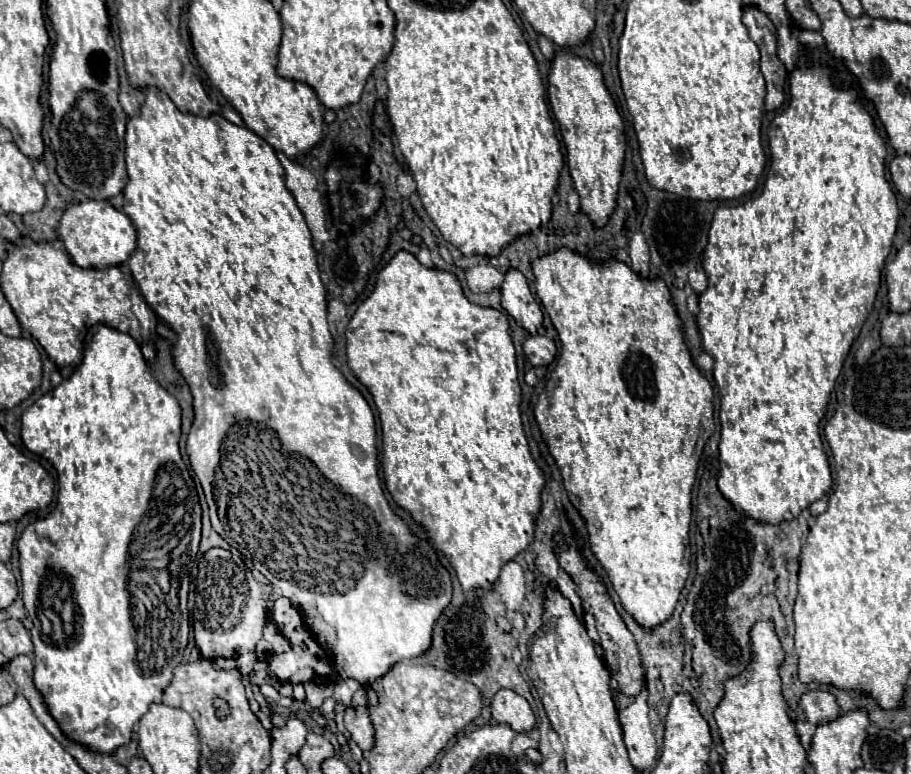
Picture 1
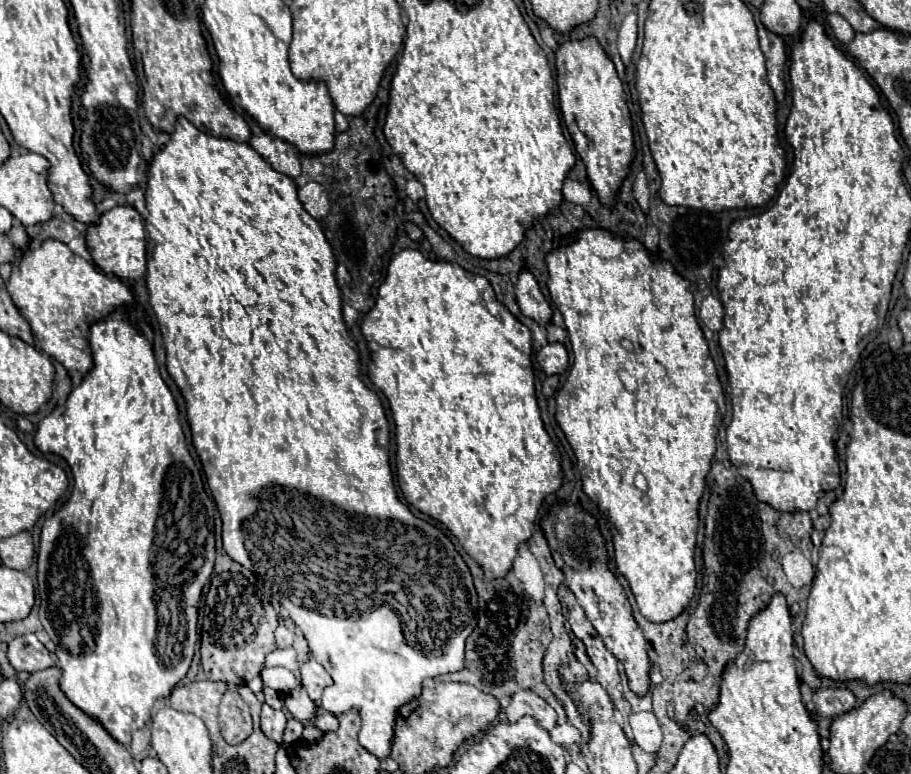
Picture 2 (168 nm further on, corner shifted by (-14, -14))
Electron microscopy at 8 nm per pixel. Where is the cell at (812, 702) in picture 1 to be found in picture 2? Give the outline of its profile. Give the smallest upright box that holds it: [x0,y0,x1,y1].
[813,688,857,718]

